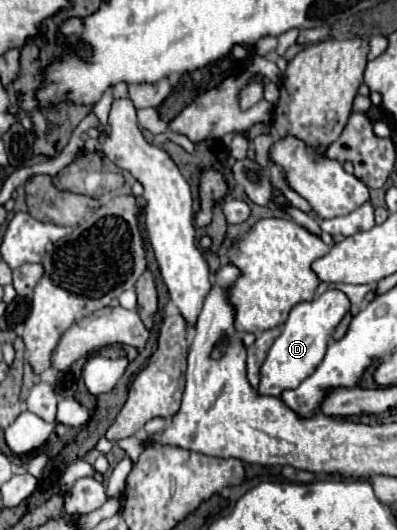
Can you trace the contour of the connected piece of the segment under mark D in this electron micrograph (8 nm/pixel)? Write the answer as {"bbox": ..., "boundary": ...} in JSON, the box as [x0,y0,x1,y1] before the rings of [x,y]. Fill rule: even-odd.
{"bbox":[258,288,350,396],"boundary":[[[336,288],[326,290],[324,294],[308,300],[308,302],[296,304],[292,308],[288,320],[284,322],[282,334],[274,340],[274,344],[262,364],[262,378],[260,378],[258,394],[280,396],[282,390],[296,388],[308,374],[312,374],[314,368],[322,362],[322,358],[326,354],[326,346],[328,346],[332,332],[336,330],[336,326],[340,324],[340,320],[346,316],[348,310],[350,310],[348,296]]]}

